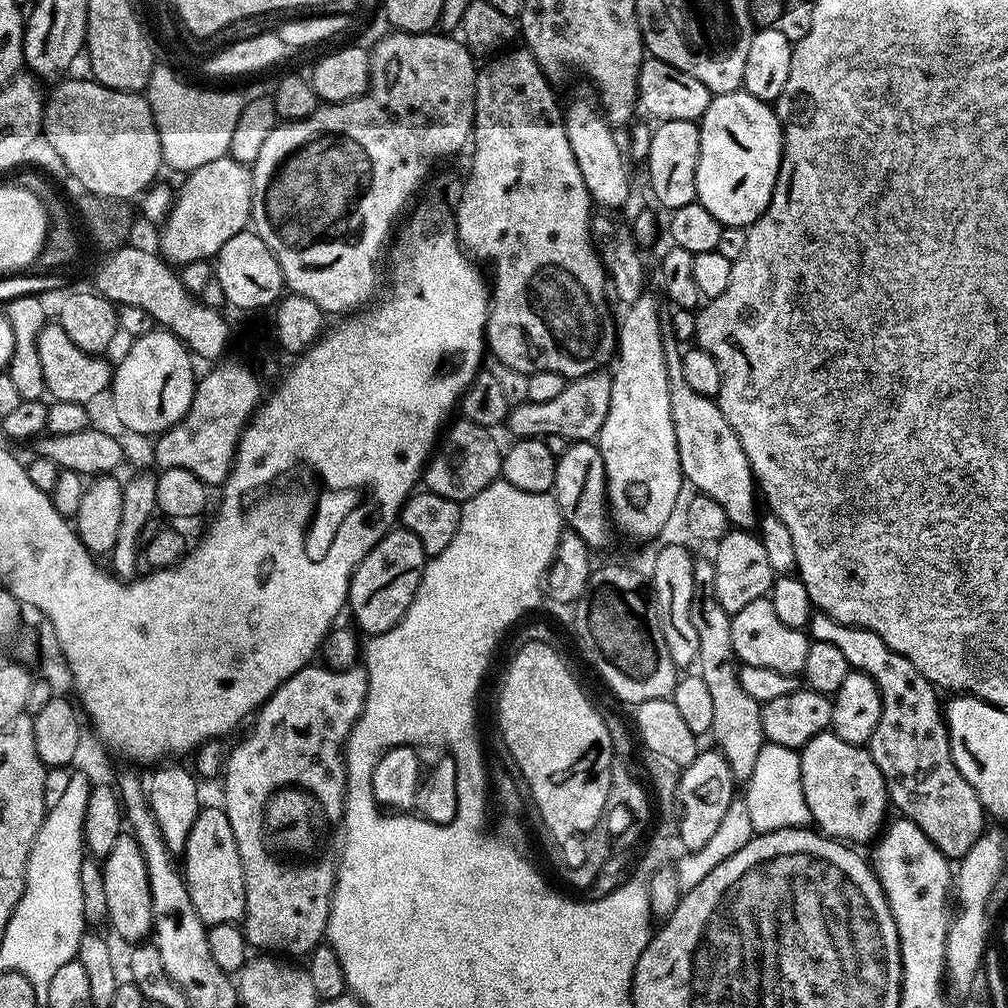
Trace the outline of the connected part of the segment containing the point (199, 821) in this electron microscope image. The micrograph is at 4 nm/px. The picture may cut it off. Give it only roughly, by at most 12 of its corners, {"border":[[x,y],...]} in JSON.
{"border":[[201,807],[182,871],[206,926],[243,921],[244,871],[223,807]]}

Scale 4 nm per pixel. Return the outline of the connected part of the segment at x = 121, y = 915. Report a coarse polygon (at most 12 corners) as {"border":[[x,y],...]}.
{"border":[[121,834],[103,857],[107,923],[124,940],[152,931],[142,850]]}

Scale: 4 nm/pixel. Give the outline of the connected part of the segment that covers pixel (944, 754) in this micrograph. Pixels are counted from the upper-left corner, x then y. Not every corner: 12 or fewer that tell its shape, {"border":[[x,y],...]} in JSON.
{"border":[[822,611],[812,640],[878,686],[866,747],[891,807],[949,861],[986,831],[937,689],[876,632]]}

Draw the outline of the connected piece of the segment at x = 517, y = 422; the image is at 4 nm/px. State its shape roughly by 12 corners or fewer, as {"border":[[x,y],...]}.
{"border":[[591,372],[549,402],[509,409],[513,437],[595,441],[611,375]]}

